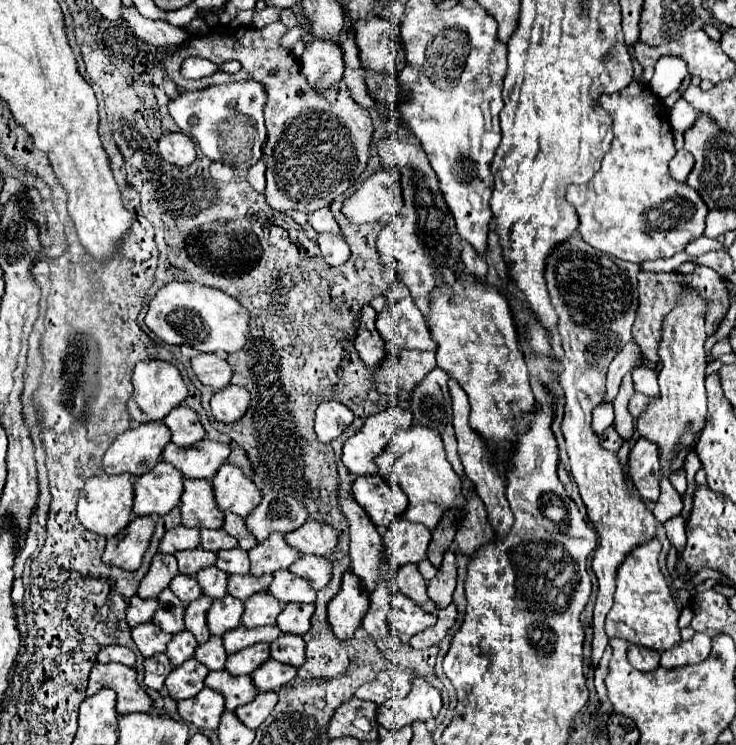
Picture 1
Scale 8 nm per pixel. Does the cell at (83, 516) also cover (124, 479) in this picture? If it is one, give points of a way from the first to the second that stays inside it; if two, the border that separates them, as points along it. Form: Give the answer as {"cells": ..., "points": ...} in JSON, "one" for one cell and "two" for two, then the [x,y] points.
{"cells":"one","points":[[114,493]]}

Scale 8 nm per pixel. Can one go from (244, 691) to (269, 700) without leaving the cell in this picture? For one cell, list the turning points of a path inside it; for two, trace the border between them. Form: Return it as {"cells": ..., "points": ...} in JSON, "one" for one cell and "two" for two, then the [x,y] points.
{"cells":"two","points":[[234,711],[236,710],[236,708],[239,708],[240,706],[245,706],[246,704],[252,702],[252,700],[258,695],[259,691]]}

